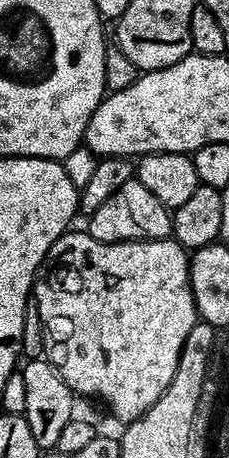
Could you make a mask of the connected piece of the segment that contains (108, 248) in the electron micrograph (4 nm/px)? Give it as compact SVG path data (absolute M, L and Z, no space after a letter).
M86 232L62 234L49 248L47 258L35 276L33 300L37 304L43 325L43 349L46 361L55 367L61 380L65 380L65 384L76 395L84 394L87 398L100 398L111 409L112 416L120 418L120 423L123 424L137 420L146 410L153 408L157 400L161 400L165 388L169 388L169 380L173 380L173 372L177 372L177 360L181 356L185 336L189 336L193 324L197 321L195 301L191 291L189 254L174 237L149 238L142 242L98 242L92 234Z

